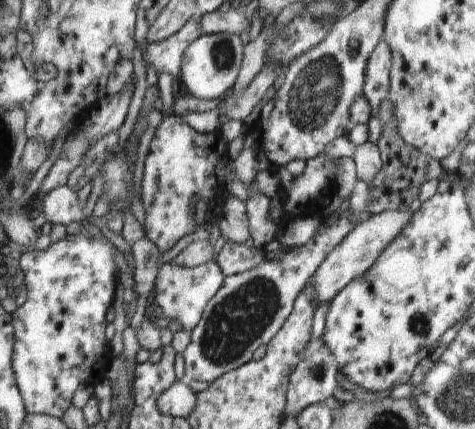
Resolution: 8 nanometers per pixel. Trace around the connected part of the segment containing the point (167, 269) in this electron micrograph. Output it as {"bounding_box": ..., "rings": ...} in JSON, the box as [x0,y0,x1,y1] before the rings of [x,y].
{"bounding_box":[155,260,226,332],"rings":[[[167,260],[158,270],[155,277],[156,303],[162,310],[164,321],[177,320],[182,330],[191,332],[201,320],[207,303],[222,287],[226,277],[216,260],[196,267],[180,267],[173,260]]]}

